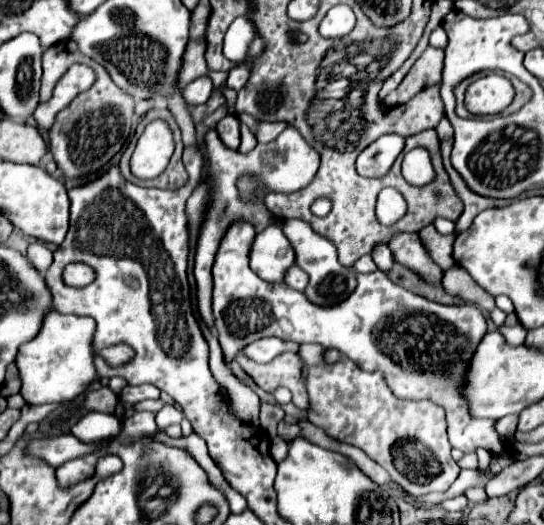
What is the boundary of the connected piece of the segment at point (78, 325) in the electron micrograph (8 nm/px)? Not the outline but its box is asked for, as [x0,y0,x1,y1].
[17,309,99,405]

